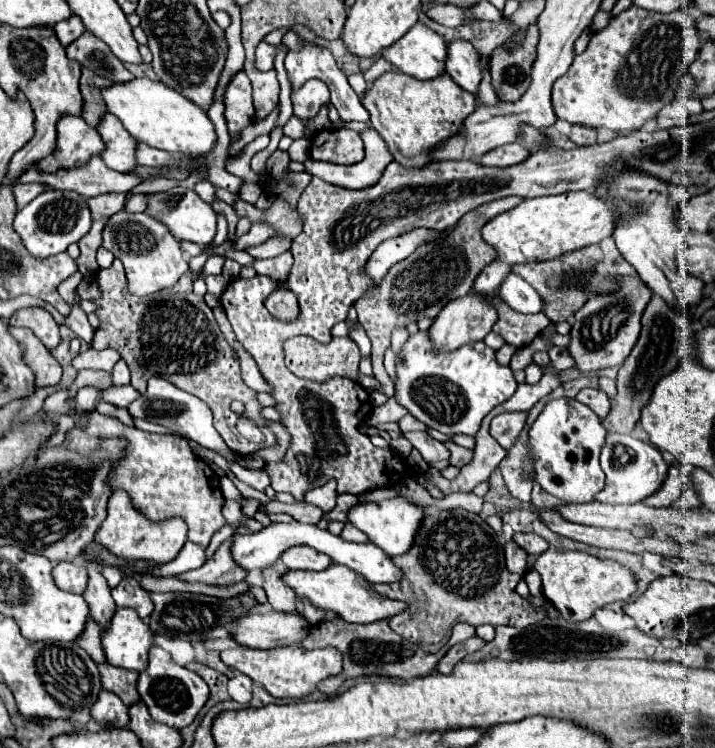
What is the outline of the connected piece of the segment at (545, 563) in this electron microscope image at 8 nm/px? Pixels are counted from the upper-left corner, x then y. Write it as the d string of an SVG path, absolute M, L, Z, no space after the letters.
M547 549L535 559L533 569L541 575L545 597L559 609L565 621L585 621L595 609L613 601L627 601L637 589L637 579L629 569L615 561L599 559L581 551L561 553Z

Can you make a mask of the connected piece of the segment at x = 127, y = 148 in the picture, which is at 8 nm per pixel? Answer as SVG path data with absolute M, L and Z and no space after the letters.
M105 113L99 119L97 131L105 143L105 149L101 153L101 159L105 161L105 165L119 173L131 171L137 165L137 161L135 161L135 143L137 141L133 137L129 137L129 133L123 129L121 121L115 115Z

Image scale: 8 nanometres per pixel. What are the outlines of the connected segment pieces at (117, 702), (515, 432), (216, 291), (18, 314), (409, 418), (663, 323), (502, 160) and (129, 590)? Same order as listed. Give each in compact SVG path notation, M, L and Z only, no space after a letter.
M101 689L95 705L91 707L91 717L99 723L99 725L115 725L115 727L127 727L129 725L129 707L123 705L123 701L107 691Z
M503 413L503 415L497 415L491 421L489 433L505 451L509 451L513 447L513 443L517 441L521 429L525 427L525 419L527 419L527 413Z
M207 275L205 277L205 283L207 283L207 291L213 293L213 295L221 295L223 289L227 287L227 281L221 277L221 275Z
M25 307L25 309L19 309L11 315L11 325L15 327L27 327L31 329L47 349L53 349L57 347L59 343L59 325L55 323L53 315L43 309L43 307Z
M407 414L405 417L403 417L398 422L398 424L403 434L405 434L406 431L411 430L417 430L417 431L427 430L427 426L424 423L416 420L411 414Z
M653 293L651 301L647 303L643 317L641 317L641 325L643 325L641 335L639 335L631 355L619 369L619 375L617 375L619 393L615 399L615 407L611 409L611 413L607 417L611 421L611 431L619 431L619 433L631 433L635 429L641 407L647 405L655 383L661 377L665 377L667 373L675 371L679 361L693 353L693 349L691 349L693 335L687 329L687 315L673 311L657 293Z
M515 141L511 145L501 145L499 149L491 149L491 153L483 155L479 163L489 165L489 167L509 167L509 165L521 163L527 155L529 155L527 147Z
M125 577L115 589L113 599L117 607L131 607L139 613L139 617L147 617L153 611L153 601L149 593L135 581L135 577Z

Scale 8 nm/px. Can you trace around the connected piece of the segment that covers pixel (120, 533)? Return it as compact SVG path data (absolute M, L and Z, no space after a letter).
M115 491L109 497L107 517L101 523L99 531L95 533L95 541L99 541L99 545L103 545L107 551L111 551L123 559L169 563L177 557L177 553L181 551L181 547L187 541L187 525L181 519L153 523L153 521L145 519L137 509L133 509L125 491Z

